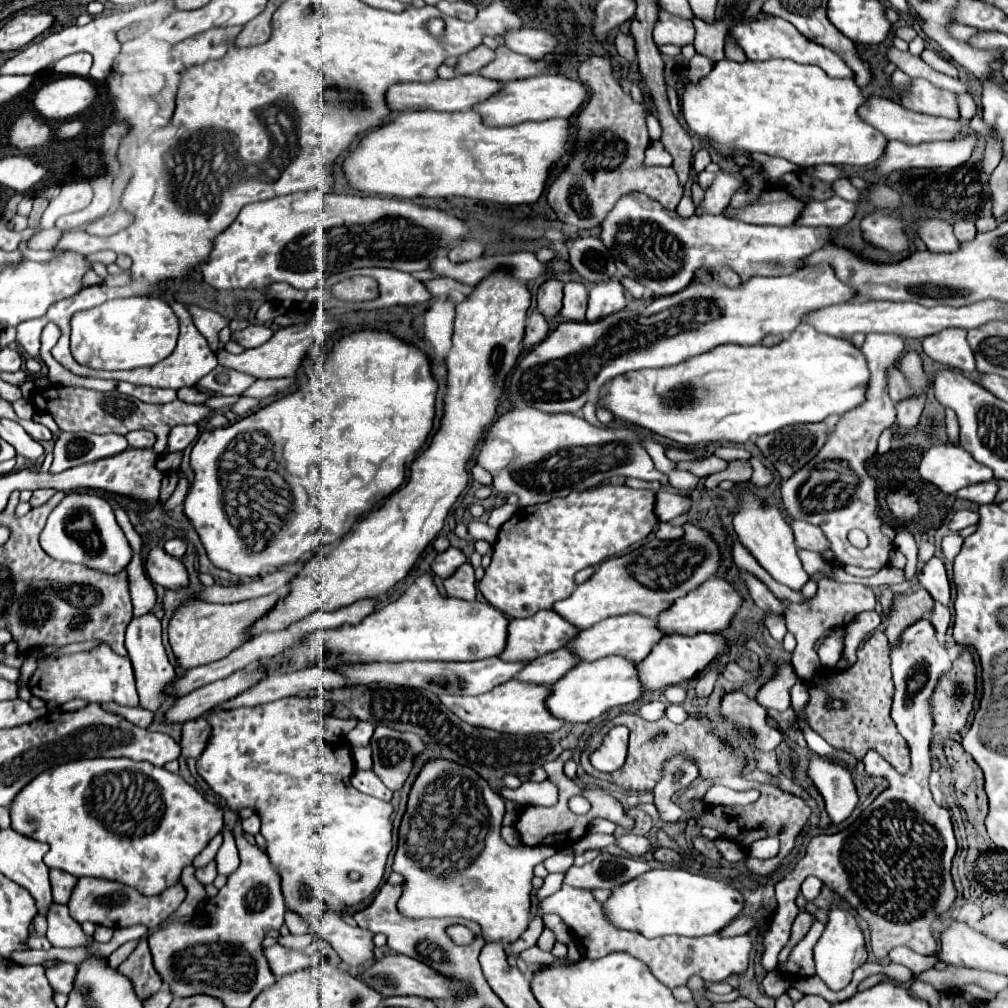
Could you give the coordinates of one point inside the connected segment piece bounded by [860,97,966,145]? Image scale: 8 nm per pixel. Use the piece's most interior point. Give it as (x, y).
(894, 122)

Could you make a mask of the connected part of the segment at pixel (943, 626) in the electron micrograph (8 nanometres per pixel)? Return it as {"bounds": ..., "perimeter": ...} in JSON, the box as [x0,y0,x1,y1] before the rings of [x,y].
{"bounds":[930,603,950,643],"perimeter":[[[936,603],[934,611],[932,611],[932,617],[930,617],[930,623],[934,625],[940,643],[944,643],[946,641],[946,631],[950,627],[950,611],[948,611],[948,607],[942,607],[940,603]]]}

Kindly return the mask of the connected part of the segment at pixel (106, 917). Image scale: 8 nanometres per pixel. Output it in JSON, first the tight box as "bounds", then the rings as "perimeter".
{"bounds":[68,877,186,929],"perimeter":[[[82,877],[82,879],[78,879],[78,885],[74,887],[68,909],[70,909],[72,917],[80,915],[80,909],[98,909],[98,913],[90,913],[90,923],[106,925],[112,929],[130,927],[130,925],[138,925],[138,923],[154,927],[154,925],[160,925],[164,919],[168,919],[178,909],[178,905],[184,901],[184,897],[186,897],[186,889],[182,883],[172,885],[170,889],[164,889],[160,895],[146,897],[146,895],[138,893],[138,889],[130,889],[118,881]]]}

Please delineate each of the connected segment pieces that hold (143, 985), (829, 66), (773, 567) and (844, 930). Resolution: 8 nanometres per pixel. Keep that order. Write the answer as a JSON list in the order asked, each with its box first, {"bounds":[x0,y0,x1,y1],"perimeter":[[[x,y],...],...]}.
[{"bounds":[117,939,162,999],"perimeter":[[[142,939],[136,945],[133,952],[117,969],[132,981],[140,999],[156,993],[162,985],[162,979],[158,977],[154,965],[152,965],[152,955],[150,955],[146,939]]]},{"bounds":[728,19,854,77],"perimeter":[[[766,19],[766,21],[752,21],[752,23],[742,23],[734,25],[728,29],[728,37],[734,37],[738,45],[744,49],[748,61],[768,61],[768,59],[790,59],[796,63],[810,63],[822,67],[830,77],[854,77],[852,69],[836,55],[830,53],[830,49],[822,49],[822,45],[814,45],[814,41],[802,37],[794,25],[790,25],[784,19]]]},{"bounds":[734,487,810,591],"perimeter":[[[742,487],[742,509],[738,511],[738,515],[734,517],[734,531],[740,539],[740,543],[754,555],[754,559],[782,585],[794,589],[794,591],[802,591],[802,587],[806,585],[806,581],[810,579],[808,573],[802,569],[802,563],[798,559],[798,549],[794,545],[794,535],[790,525],[786,523],[784,515],[770,507],[770,509],[762,509],[762,503],[746,489]]]},{"bounds":[814,899,866,991],"perimeter":[[[842,899],[834,901],[830,905],[830,913],[828,913],[828,923],[826,929],[822,933],[822,937],[818,939],[816,947],[814,947],[814,961],[816,961],[816,975],[832,989],[832,991],[840,991],[844,989],[856,967],[860,967],[862,963],[866,963],[866,943],[864,943],[864,935],[854,919],[854,915],[846,909],[846,903]]]}]

